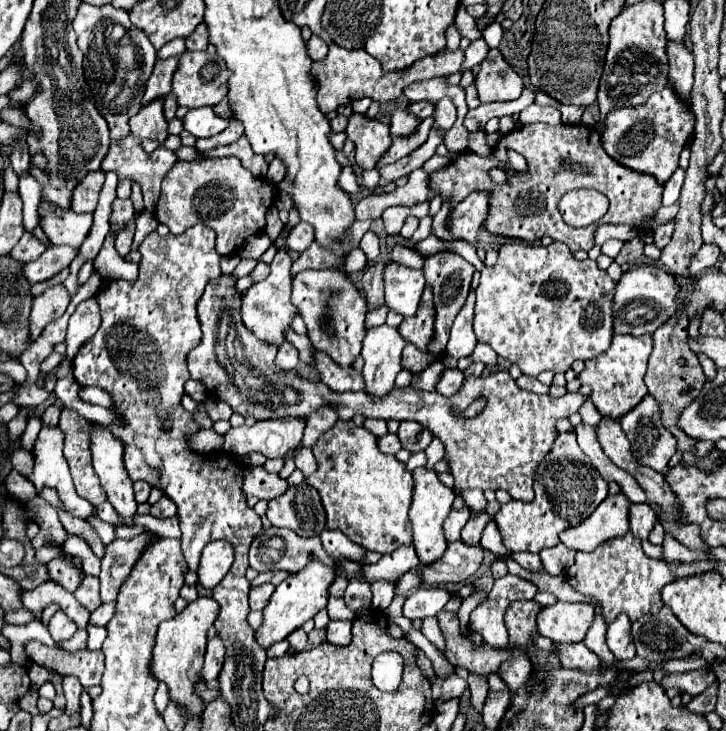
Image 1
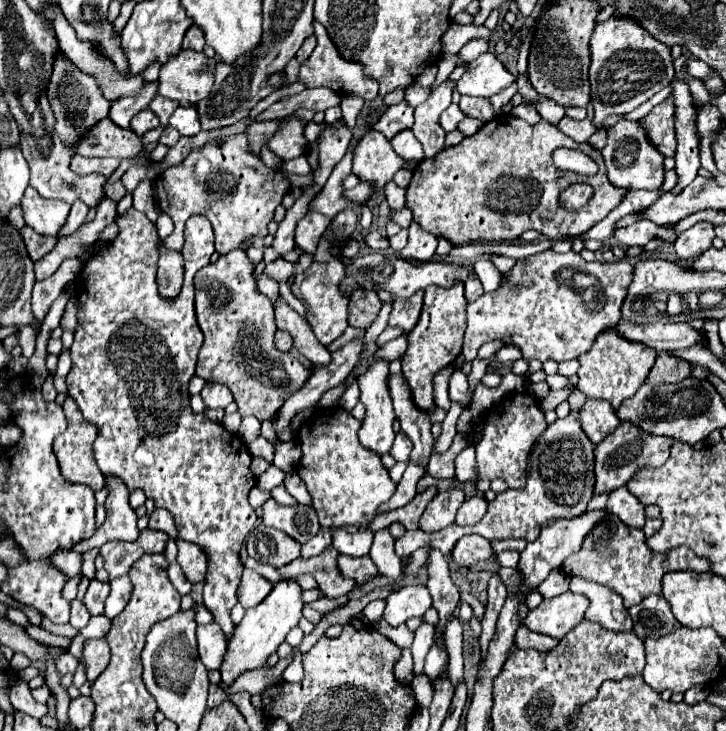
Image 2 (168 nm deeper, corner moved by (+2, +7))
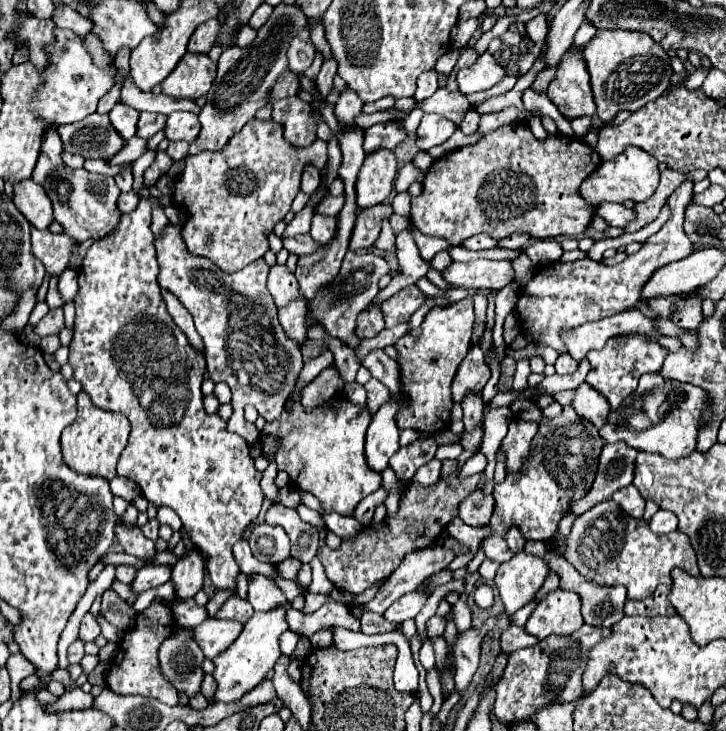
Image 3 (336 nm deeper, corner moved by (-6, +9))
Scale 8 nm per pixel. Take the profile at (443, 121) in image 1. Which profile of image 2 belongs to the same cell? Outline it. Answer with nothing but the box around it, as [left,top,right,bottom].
[412,82,454,158]

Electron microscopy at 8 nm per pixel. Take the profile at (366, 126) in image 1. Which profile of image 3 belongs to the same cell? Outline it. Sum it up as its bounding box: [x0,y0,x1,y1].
[356,150,396,208]

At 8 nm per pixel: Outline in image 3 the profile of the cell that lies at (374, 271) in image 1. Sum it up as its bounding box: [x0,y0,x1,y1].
[356,304,384,338]

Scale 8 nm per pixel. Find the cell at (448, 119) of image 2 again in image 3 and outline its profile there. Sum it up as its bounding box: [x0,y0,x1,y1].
[418,114,456,150]

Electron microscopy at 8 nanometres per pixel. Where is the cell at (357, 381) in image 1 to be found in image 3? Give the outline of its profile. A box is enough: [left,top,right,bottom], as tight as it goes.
[268,266,300,306]

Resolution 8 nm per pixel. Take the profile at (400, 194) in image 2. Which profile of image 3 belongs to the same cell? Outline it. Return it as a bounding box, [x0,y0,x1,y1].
[392,192,412,216]

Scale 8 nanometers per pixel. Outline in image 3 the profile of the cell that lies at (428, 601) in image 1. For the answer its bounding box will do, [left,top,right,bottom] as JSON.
[384,592,428,624]

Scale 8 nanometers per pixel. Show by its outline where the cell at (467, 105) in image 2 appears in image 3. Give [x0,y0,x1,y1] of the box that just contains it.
[460,106,480,134]

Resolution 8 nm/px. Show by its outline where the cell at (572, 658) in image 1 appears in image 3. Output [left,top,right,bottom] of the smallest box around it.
[500,626,536,652]

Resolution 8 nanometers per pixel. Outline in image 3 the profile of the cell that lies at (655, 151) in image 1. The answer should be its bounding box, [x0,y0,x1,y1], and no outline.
[580,146,660,204]

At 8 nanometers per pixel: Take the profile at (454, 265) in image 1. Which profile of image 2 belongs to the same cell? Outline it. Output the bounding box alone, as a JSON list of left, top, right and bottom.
[402,284,466,412]

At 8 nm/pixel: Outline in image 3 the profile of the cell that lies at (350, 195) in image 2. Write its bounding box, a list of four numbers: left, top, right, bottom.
[316,194,346,216]

